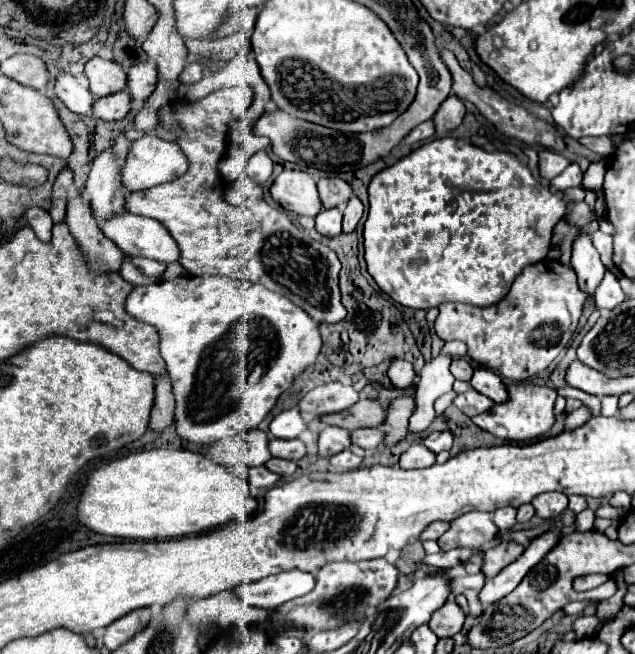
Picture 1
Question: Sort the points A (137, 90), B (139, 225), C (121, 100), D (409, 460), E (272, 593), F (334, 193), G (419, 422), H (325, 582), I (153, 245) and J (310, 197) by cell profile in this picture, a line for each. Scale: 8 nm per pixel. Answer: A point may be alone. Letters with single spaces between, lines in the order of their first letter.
A
B I
C
D
E
F
G
H
J

